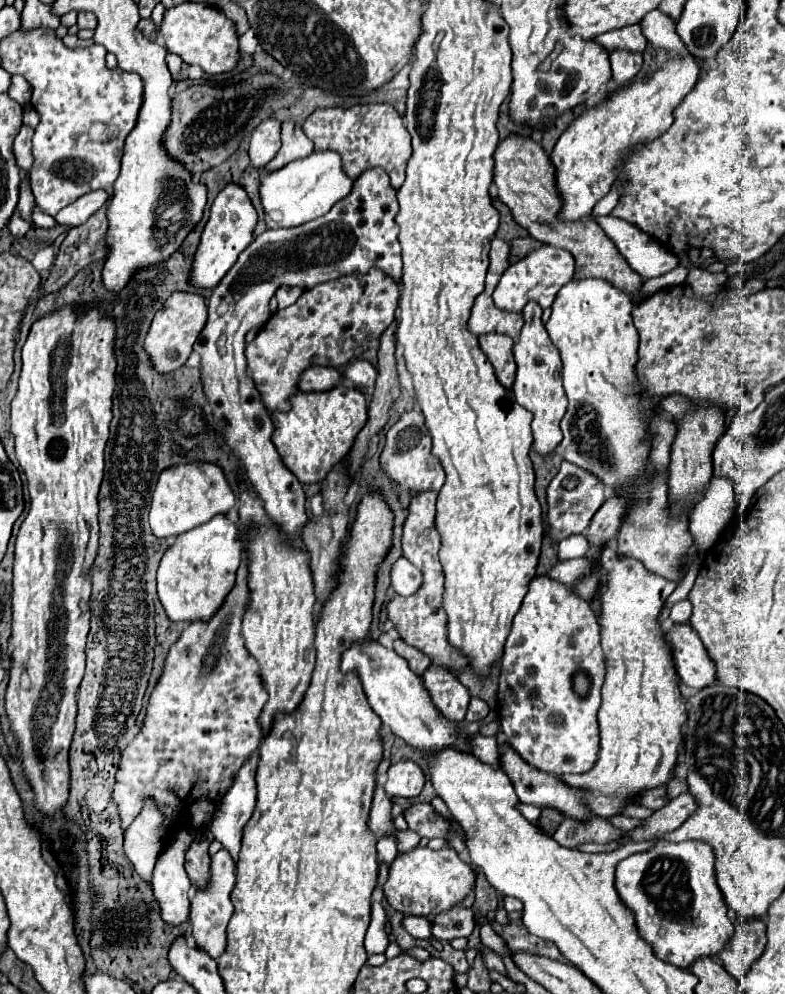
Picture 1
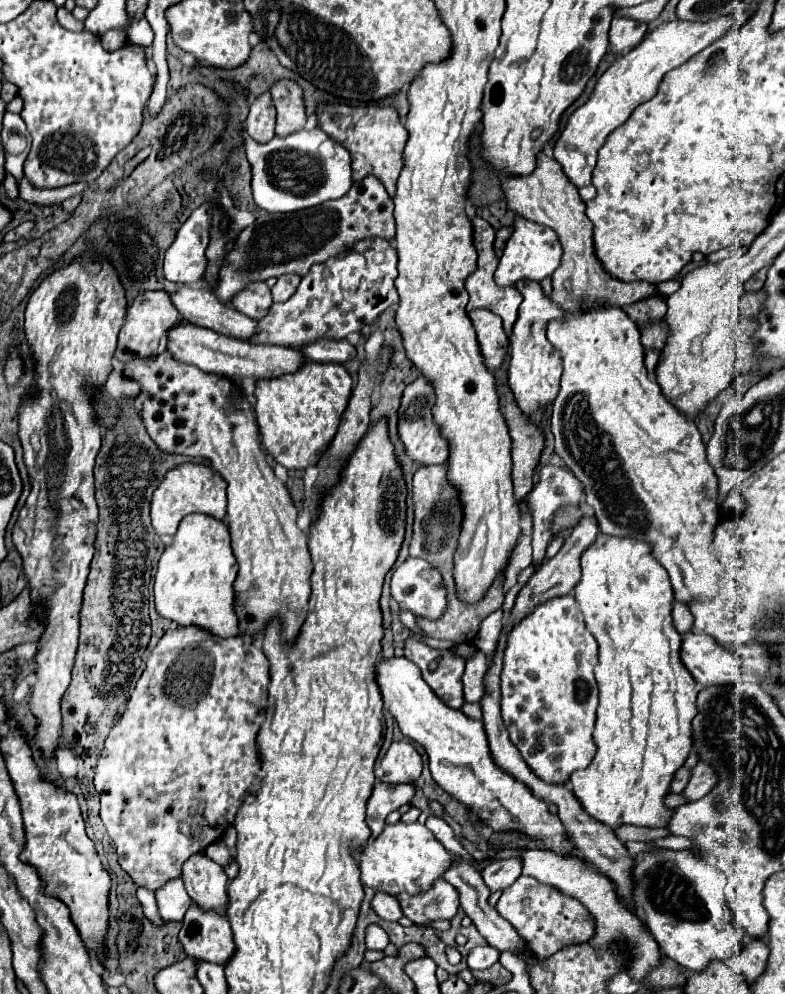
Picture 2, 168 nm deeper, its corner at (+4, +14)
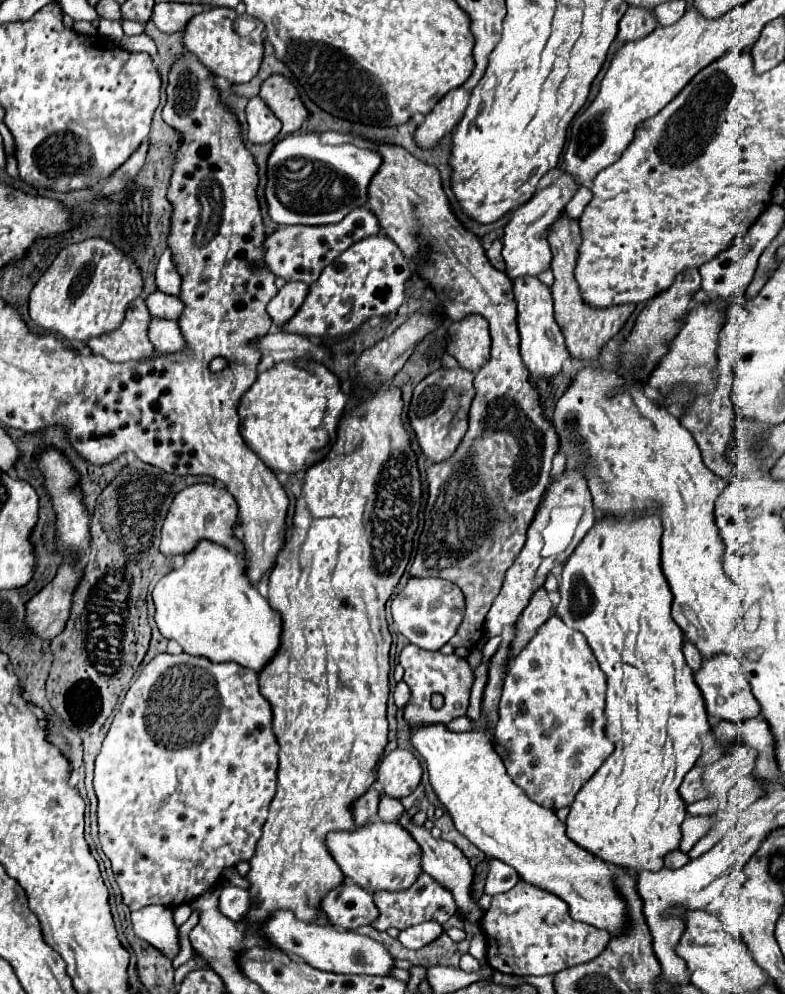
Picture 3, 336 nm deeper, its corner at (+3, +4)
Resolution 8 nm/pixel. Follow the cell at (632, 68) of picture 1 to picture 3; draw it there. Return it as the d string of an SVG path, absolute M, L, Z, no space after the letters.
M628 8L620 20L620 30L618 30L616 40L620 44L636 42L640 38L646 38L654 28L656 28L656 20L652 12L644 8Z

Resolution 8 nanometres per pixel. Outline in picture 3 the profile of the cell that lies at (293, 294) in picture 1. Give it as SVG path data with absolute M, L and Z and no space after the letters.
M288 282L284 288L280 288L278 294L266 306L274 324L282 326L284 322L288 322L302 306L306 294L308 294L308 286L304 282Z

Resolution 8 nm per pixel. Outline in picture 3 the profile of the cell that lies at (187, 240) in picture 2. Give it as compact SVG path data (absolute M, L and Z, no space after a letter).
M166 248L164 254L160 256L160 262L156 268L158 290L164 294L178 296L180 294L180 282L182 282L182 278L180 278L180 272L176 270L176 262L172 260L172 250Z

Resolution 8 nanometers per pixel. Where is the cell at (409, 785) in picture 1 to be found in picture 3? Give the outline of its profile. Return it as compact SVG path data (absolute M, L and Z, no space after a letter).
M396 748L392 750L378 768L376 782L386 796L404 798L412 794L422 778L422 766L410 750Z

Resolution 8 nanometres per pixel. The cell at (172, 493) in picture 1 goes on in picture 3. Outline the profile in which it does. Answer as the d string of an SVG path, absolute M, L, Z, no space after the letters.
M192 484L186 486L176 494L168 514L162 522L162 538L160 538L160 552L162 554L188 554L198 540L206 538L216 544L226 546L236 554L244 554L244 546L232 532L232 526L238 520L238 506L234 496L226 488L216 488L214 484Z

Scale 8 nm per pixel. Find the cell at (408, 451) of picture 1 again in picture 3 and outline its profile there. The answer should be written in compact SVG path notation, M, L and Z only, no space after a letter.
M438 368L414 388L408 420L416 434L416 442L422 454L430 462L448 460L456 452L462 436L466 434L468 406L474 396L472 380L474 380L474 374L464 368Z

